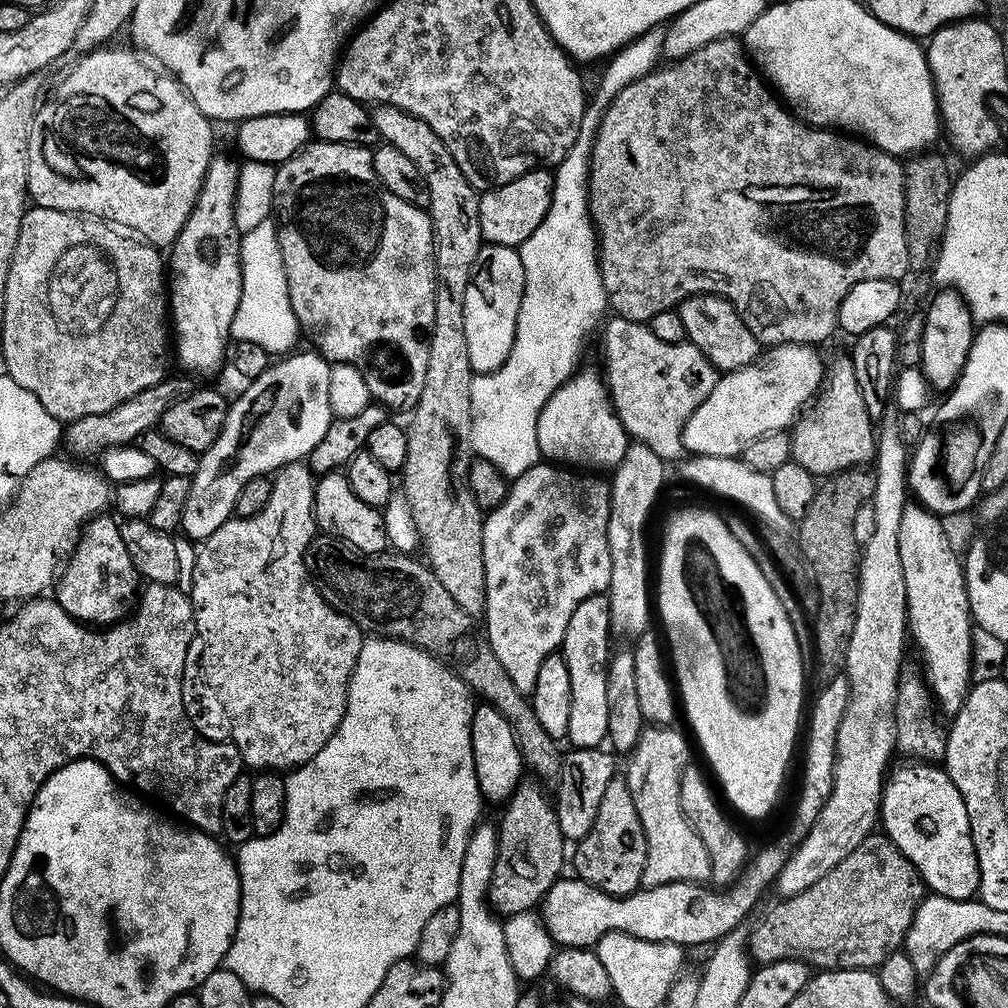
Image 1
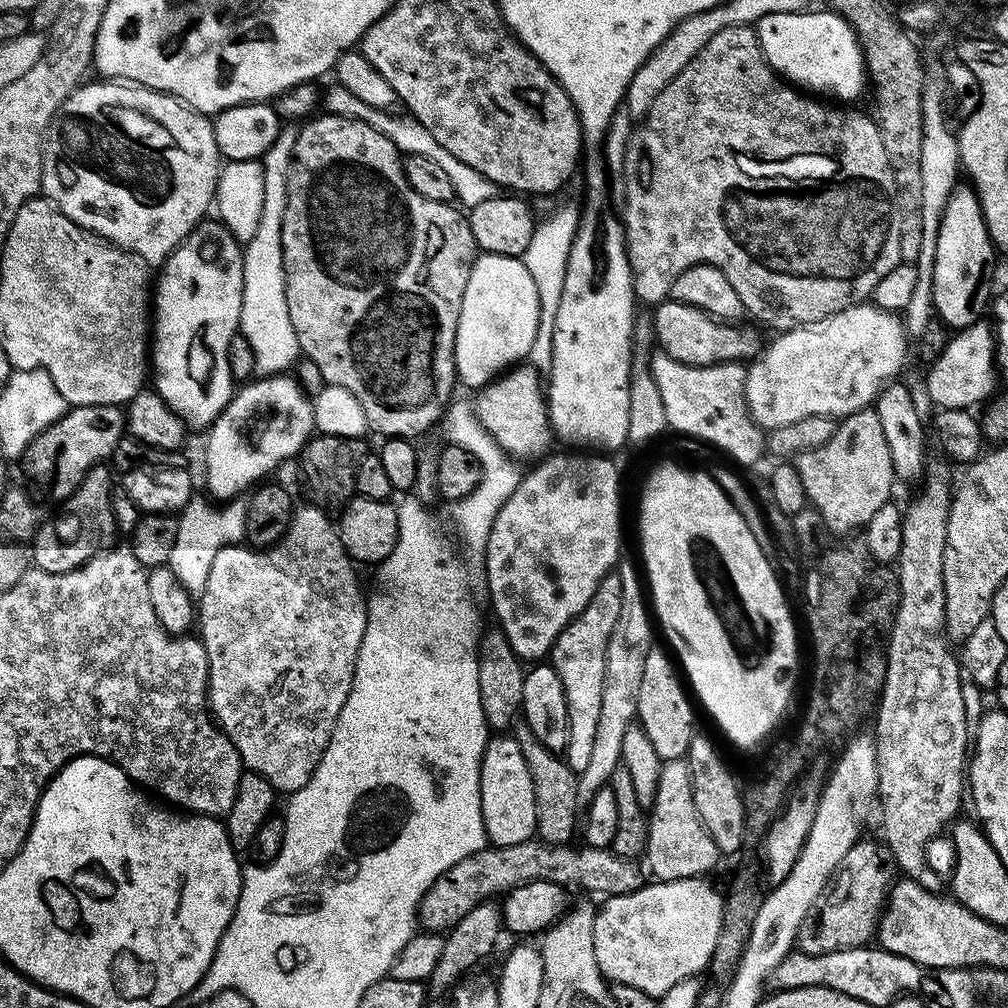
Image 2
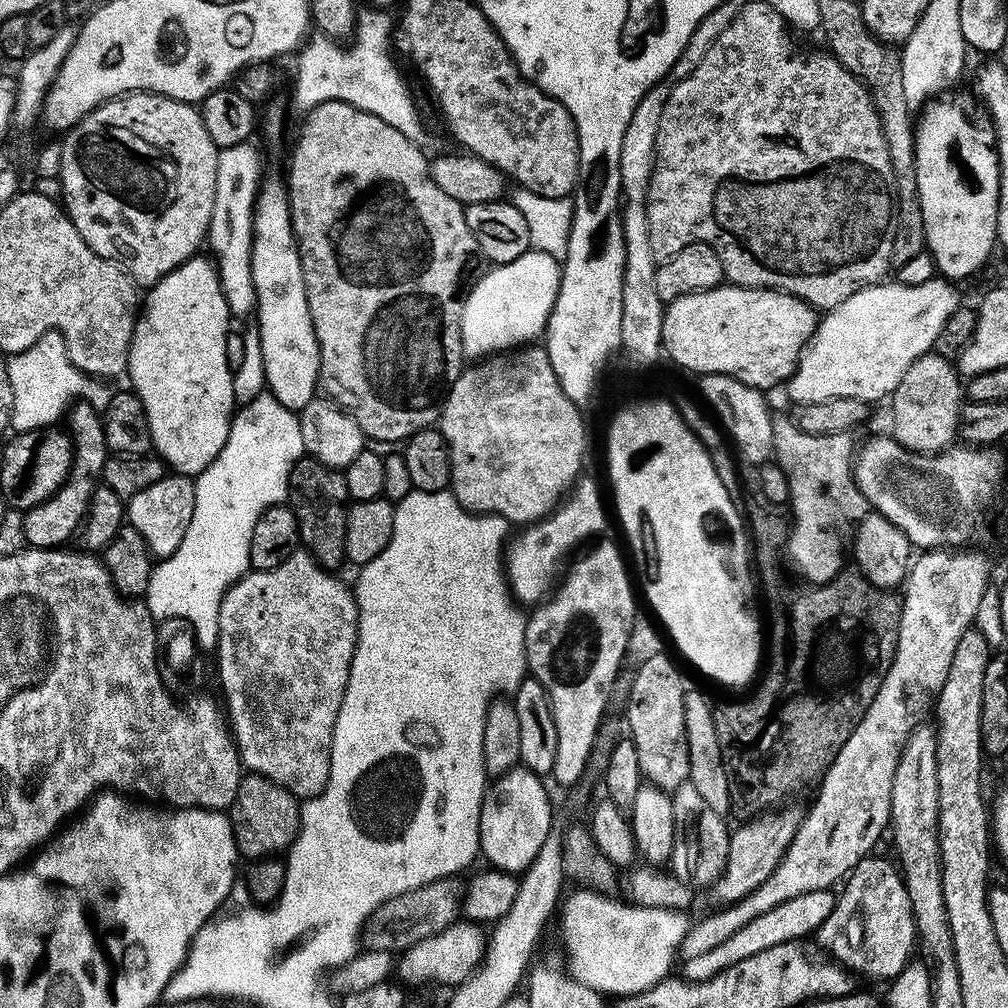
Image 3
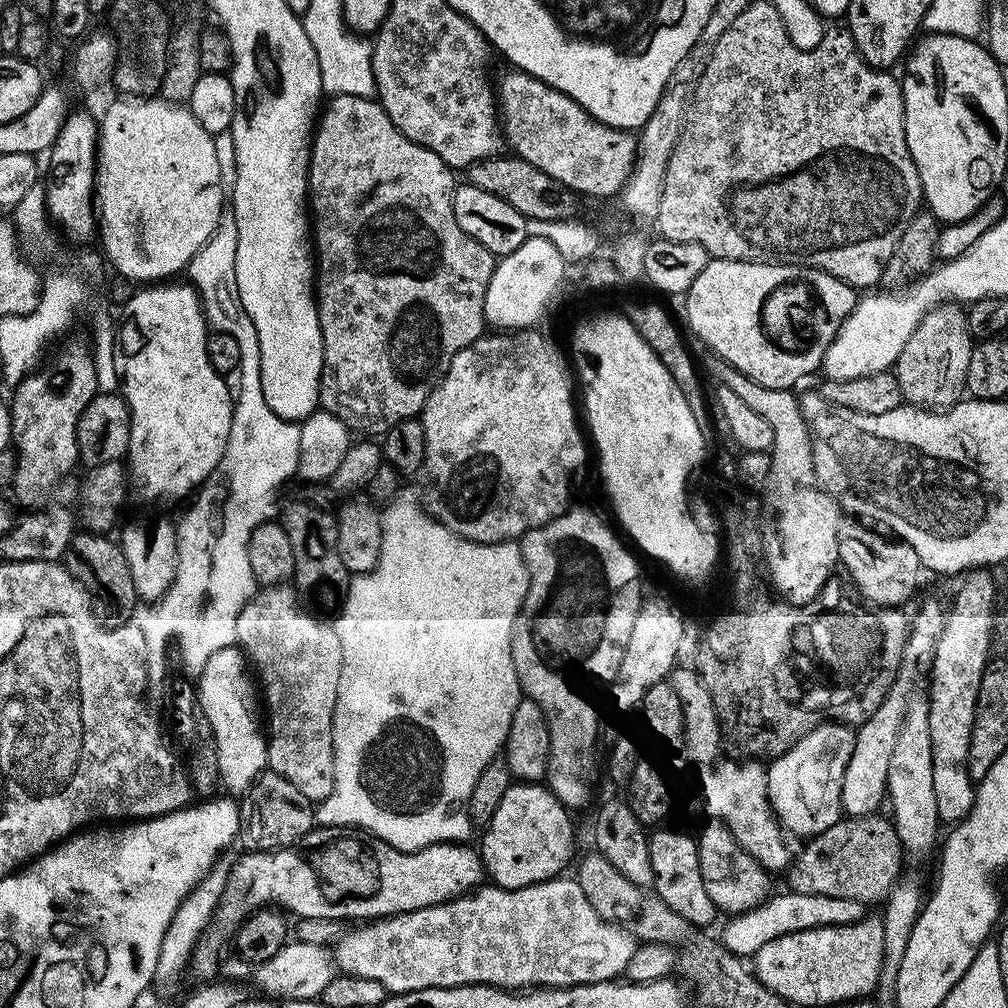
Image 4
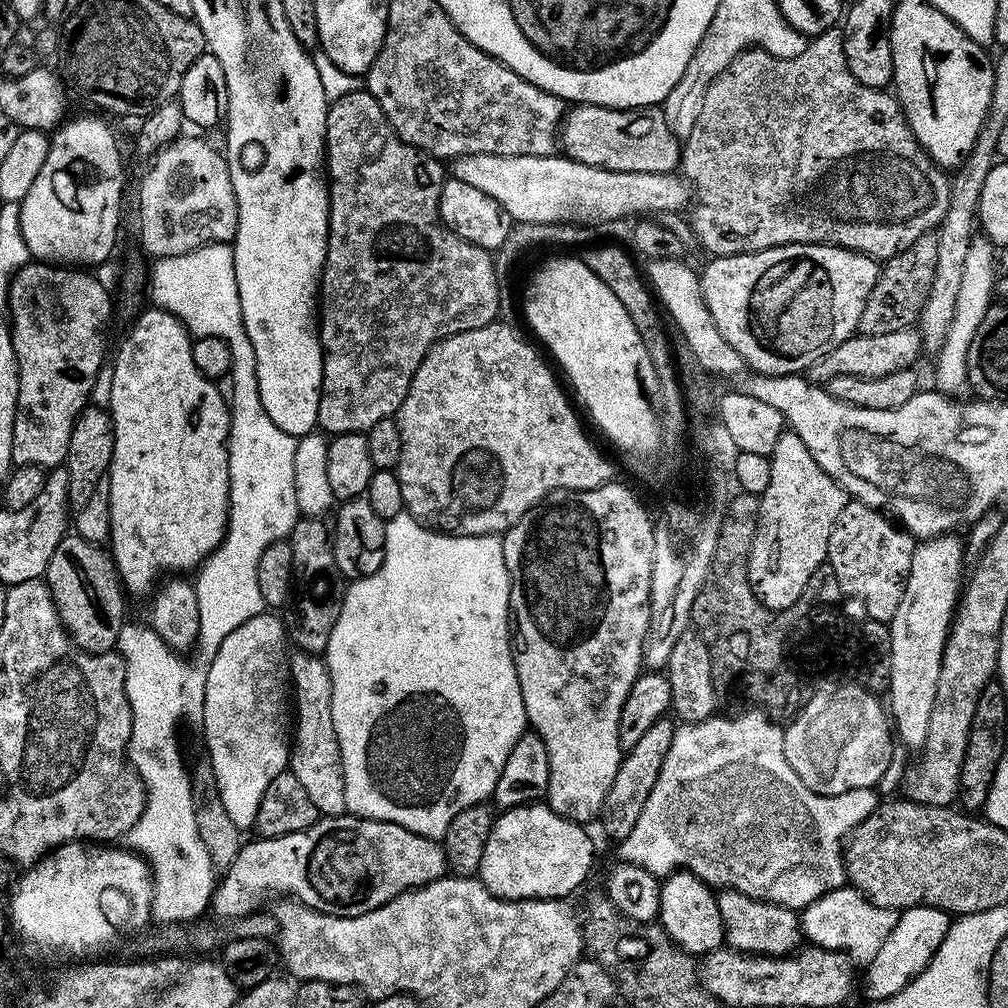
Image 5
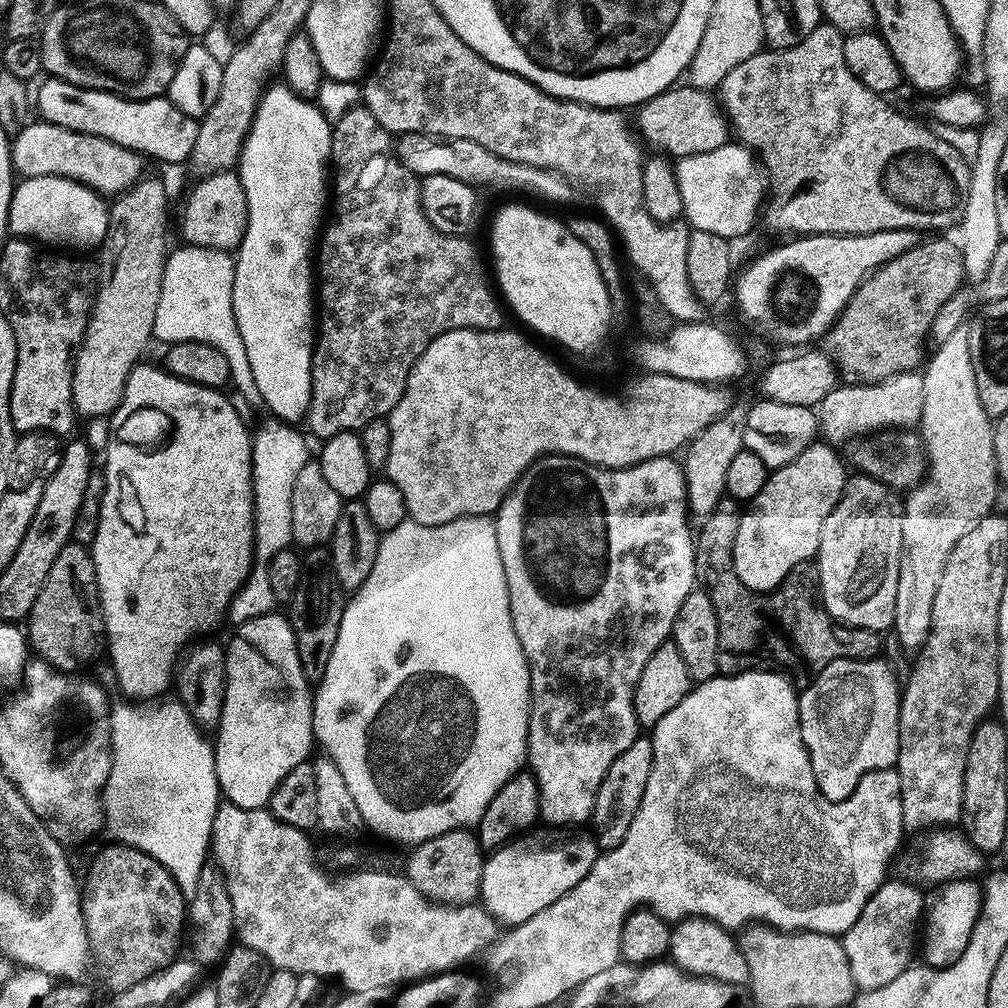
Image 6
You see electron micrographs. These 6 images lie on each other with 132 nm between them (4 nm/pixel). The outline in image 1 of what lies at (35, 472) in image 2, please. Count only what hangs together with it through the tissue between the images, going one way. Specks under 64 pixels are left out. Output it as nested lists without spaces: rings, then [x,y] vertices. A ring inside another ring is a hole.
[[[162,379],[154,386],[134,394],[134,398],[114,406],[114,410],[104,412],[101,416],[87,416],[81,420],[71,421],[63,433],[63,443],[65,445],[68,443],[69,450],[73,452],[71,455],[76,458],[96,455],[99,457],[109,448],[116,448],[119,444],[133,443],[146,430],[156,428],[160,423],[162,414],[166,414],[168,407],[175,400],[179,400],[181,396],[188,395],[189,391],[190,385],[184,380]]]

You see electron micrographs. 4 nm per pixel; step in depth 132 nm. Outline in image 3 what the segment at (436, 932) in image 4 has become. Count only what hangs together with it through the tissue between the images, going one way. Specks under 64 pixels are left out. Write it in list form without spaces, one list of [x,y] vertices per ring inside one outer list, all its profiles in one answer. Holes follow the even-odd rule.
[[[580,891],[584,892],[574,893],[562,904],[569,975],[605,997],[619,998],[645,992],[671,973],[672,955],[677,955],[690,927],[687,911],[637,908],[623,899],[612,900],[616,898],[603,892]],[[457,922],[446,930],[418,942],[407,948],[398,960],[398,976],[405,985],[408,984],[452,984],[459,986],[472,977],[480,967],[486,947],[486,932],[475,922]]]

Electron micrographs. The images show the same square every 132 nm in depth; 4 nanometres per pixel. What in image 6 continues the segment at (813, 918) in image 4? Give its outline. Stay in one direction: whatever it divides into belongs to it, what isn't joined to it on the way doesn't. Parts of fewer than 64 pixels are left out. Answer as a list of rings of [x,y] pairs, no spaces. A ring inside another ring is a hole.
[[[887,879],[863,907],[859,920],[846,933],[842,943],[850,958],[851,973],[859,989],[868,991],[889,985],[913,965],[914,948],[926,912],[920,889],[915,883]]]

